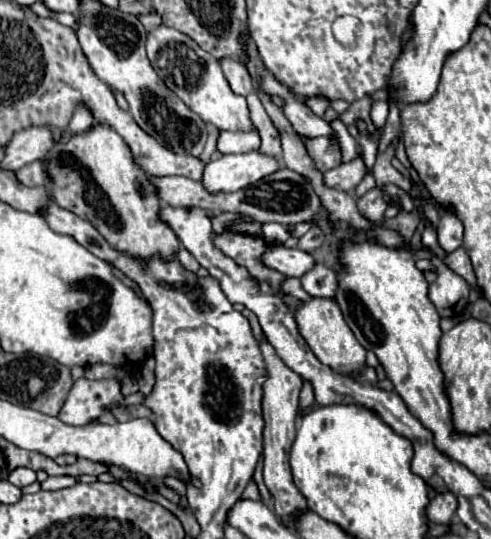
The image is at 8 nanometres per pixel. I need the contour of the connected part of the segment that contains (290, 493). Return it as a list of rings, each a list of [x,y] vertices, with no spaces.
[[[263,337],[259,341],[263,359],[265,359],[265,369],[267,369],[267,379],[263,383],[263,419],[265,419],[265,429],[263,429],[263,477],[265,485],[271,491],[275,499],[275,513],[283,523],[289,523],[291,517],[299,511],[305,511],[307,503],[303,501],[303,495],[299,489],[295,489],[293,479],[291,479],[291,469],[289,469],[289,449],[291,441],[295,439],[295,417],[297,417],[297,407],[299,407],[299,391],[303,385],[303,379],[291,371],[283,359],[277,355],[275,347]]]

